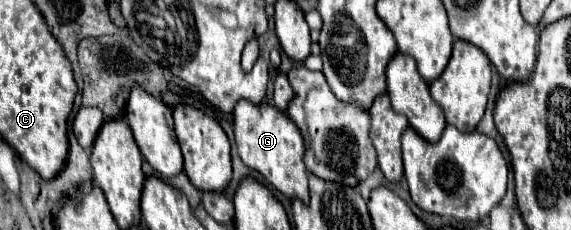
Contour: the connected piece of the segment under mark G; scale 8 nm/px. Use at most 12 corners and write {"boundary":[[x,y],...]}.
{"boundary":[[240,100],[242,162],[286,198],[310,202],[304,140],[272,104]]}

